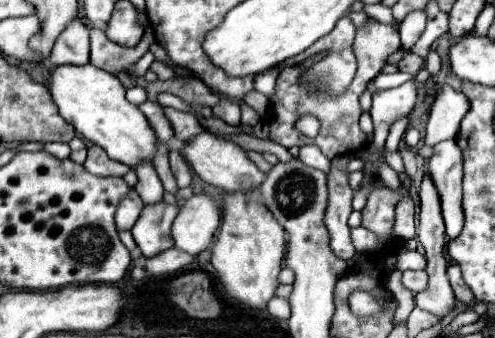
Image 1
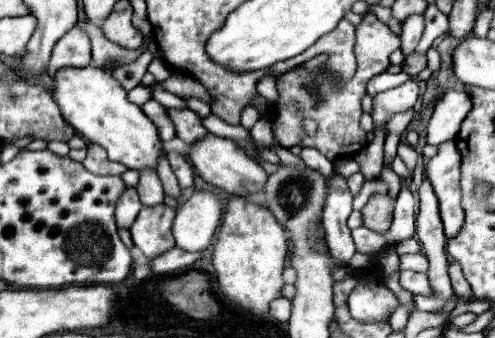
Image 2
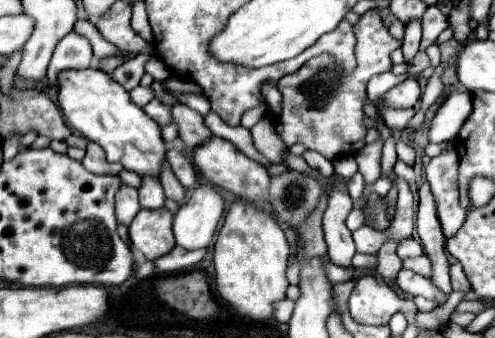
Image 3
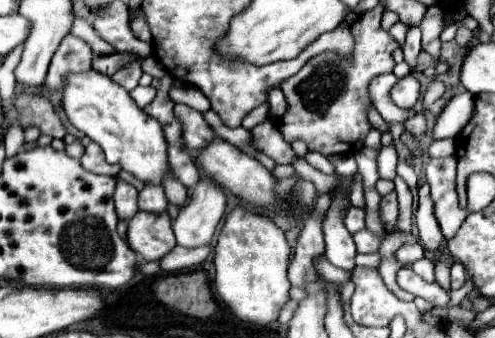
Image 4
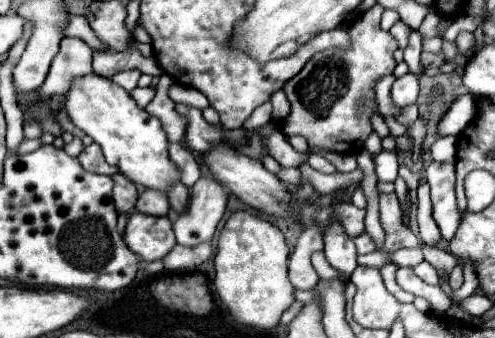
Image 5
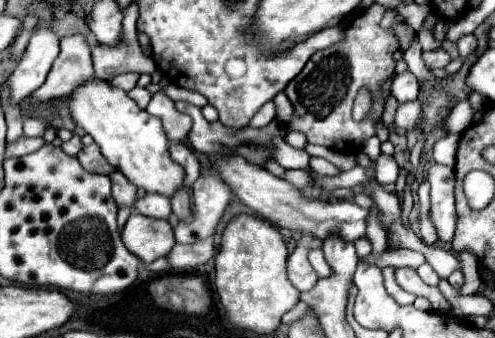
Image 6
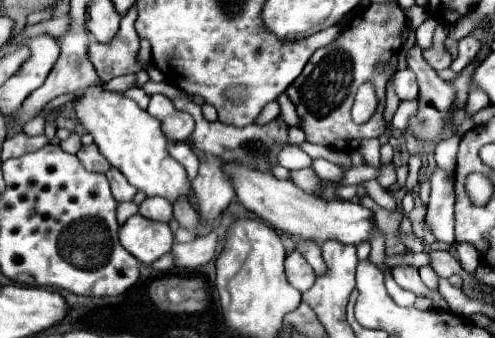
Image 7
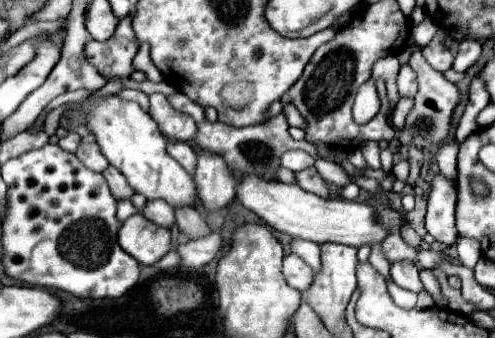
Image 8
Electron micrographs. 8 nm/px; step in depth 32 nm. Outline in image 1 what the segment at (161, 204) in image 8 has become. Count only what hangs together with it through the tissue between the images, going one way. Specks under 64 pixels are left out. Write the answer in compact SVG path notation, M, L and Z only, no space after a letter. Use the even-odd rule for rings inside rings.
M140 164L134 170L138 174L136 192L140 194L144 204L158 204L158 202L162 202L164 190L162 190L162 184L160 184L160 178L156 176L154 166L152 164Z

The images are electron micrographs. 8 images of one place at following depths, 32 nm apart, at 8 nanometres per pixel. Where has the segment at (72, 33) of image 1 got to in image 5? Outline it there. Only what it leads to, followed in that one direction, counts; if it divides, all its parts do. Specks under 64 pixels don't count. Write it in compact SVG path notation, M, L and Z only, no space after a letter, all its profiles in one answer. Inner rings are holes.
M62 38L60 52L54 58L46 82L40 86L38 100L68 94L74 78L92 74L92 48L82 38Z

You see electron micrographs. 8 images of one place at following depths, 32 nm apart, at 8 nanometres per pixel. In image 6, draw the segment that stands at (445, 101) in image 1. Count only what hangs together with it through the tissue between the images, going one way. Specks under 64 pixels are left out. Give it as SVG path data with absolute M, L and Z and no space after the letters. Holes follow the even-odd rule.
M464 100L452 108L448 120L444 122L444 128L452 134L460 134L472 122L472 116L474 116L474 110L470 108L468 100Z

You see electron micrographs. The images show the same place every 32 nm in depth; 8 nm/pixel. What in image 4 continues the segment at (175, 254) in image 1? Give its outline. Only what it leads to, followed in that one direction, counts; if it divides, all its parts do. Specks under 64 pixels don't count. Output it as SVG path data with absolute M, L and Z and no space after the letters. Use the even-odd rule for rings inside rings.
M204 244L200 248L182 248L182 246L174 246L162 260L160 266L164 272L184 272L184 270L192 270L198 264L202 264L210 254L210 246Z

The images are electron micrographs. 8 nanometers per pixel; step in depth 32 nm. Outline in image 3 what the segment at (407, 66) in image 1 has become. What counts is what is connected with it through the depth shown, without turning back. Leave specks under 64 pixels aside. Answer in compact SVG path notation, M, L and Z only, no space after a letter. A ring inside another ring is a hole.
M418 52L418 54L416 54L416 58L412 60L410 68L408 68L408 74L410 74L410 76L416 76L416 74L420 74L422 70L426 70L428 66L430 66L428 54L426 54L426 52Z

